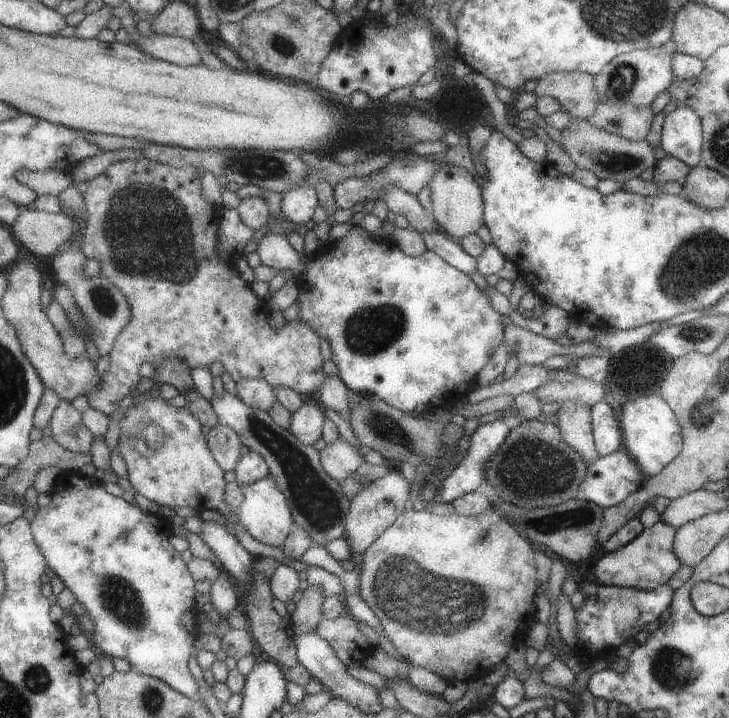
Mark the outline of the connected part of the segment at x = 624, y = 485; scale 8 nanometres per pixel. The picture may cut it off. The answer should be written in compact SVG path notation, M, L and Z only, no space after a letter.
M620 448L612 454L599 456L596 462L587 465L584 480L580 483L575 498L597 504L606 510L636 492L644 482L644 476L636 461L624 448Z

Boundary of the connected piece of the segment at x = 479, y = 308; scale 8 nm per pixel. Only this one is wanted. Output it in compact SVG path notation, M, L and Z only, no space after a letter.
M353 226L350 231L335 244L322 245L316 255L311 258L309 267L298 277L301 286L299 296L299 319L309 324L317 333L328 340L331 345L342 382L348 389L359 394L376 396L386 404L401 409L407 413L414 413L418 404L429 406L430 409L452 409L458 402L464 402L469 392L476 388L477 374L485 367L488 359L492 356L497 346L503 342L505 326L502 323L502 315L492 308L489 296L478 288L470 276L459 271L457 268L444 262L438 254L426 249L420 256L406 255L390 237L384 240L371 238L360 226Z

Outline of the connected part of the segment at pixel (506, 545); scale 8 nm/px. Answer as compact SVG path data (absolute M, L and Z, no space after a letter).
M406 507L400 516L359 556L360 596L378 616L384 633L392 642L392 646L406 661L438 674L448 685L455 682L470 684L475 678L488 675L492 668L496 668L498 664L504 662L506 656L514 648L519 644L524 645L527 640L527 632L535 620L533 604L540 587L536 579L534 552L531 542L522 536L517 528L494 507L477 515L461 515L458 512L451 515L439 515L430 511L407 510Z

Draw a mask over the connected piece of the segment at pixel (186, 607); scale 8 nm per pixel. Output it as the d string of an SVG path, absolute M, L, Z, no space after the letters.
M64 472L52 490L51 503L38 510L33 525L37 543L46 555L53 575L73 592L97 627L89 635L93 647L100 654L124 658L138 672L165 680L186 696L203 701L200 684L190 668L196 634L186 626L186 622L198 618L188 614L196 608L196 584L199 582L182 553L170 544L173 535L170 519L130 504L80 472Z

